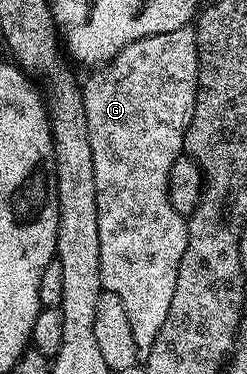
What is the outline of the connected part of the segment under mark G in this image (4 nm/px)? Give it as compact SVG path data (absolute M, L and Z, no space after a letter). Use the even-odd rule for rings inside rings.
M186 25L177 28L177 32L161 32L130 42L118 56L98 67L92 74L95 75L88 82L84 81L81 89L85 116L89 120L89 144L93 144L93 176L97 180L97 228L101 236L101 280L106 293L121 296L121 304L125 304L125 312L129 316L129 328L133 328L133 344L140 355L146 356L153 348L153 340L157 340L157 332L161 332L161 324L165 324L165 316L169 316L169 304L173 304L173 292L177 288L177 268L181 268L181 256L185 256L187 243L187 218L173 208L171 199L167 196L167 189L173 164L184 153L185 132L195 111L195 97L199 87L195 31L190 25Z

